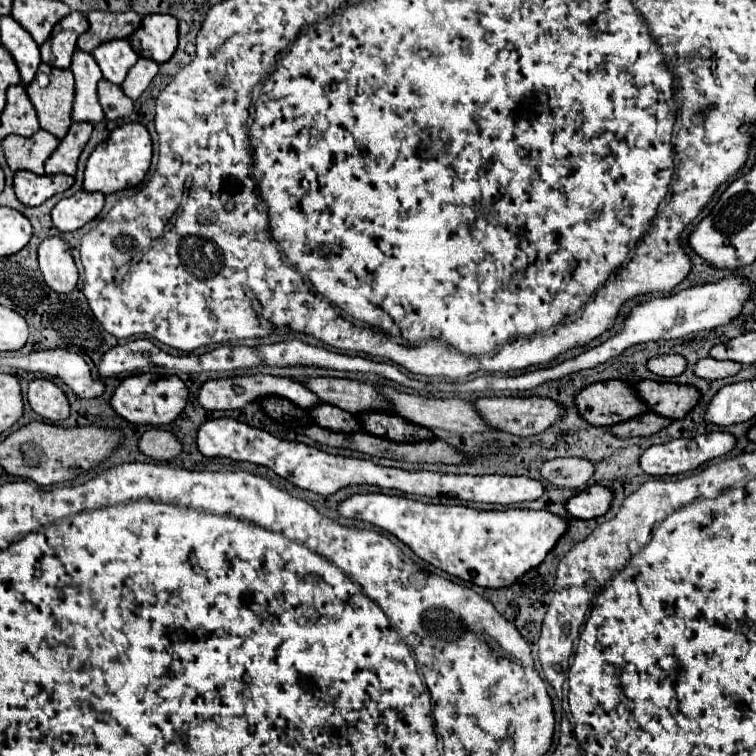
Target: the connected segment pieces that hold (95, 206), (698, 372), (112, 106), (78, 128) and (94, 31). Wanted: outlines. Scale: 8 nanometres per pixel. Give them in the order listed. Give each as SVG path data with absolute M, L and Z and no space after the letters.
M77 192L71 198L63 198L51 212L53 226L59 232L75 232L91 222L103 208L103 194L95 192Z
M703 358L695 364L695 376L705 378L705 380L719 380L727 376L735 376L741 370L741 364L731 362L731 360L715 360L715 358Z
M101 80L97 90L99 90L99 102L103 106L105 118L109 122L115 122L119 118L127 118L133 112L133 102L123 94L121 86L115 86L107 80Z
M75 122L71 124L67 136L61 140L61 144L55 148L55 152L45 162L45 174L69 174L75 176L77 172L77 160L83 152L85 144L91 138L93 124L87 122Z
M89 12L89 30L79 36L77 48L83 52L93 52L99 44L129 38L141 24L141 16L135 12L111 14L111 12Z

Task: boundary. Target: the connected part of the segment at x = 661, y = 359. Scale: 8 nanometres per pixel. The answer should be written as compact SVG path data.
M663 354L663 356L655 356L647 362L647 368L657 374L657 376L679 376L685 370L685 358L679 354Z

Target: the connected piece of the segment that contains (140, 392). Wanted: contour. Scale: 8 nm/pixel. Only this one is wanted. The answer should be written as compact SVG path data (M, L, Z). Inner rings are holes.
M135 374L117 386L117 390L111 396L111 408L123 416L127 422L133 424L149 424L149 426L159 426L159 424L169 424L173 422L181 410L185 408L187 402L187 386L177 378L177 376L157 376L157 374Z

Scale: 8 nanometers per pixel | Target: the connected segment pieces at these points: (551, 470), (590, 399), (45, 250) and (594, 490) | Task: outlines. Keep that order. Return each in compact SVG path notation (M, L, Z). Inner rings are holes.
M555 458L543 462L539 472L553 486L581 490L593 474L593 464L583 458Z
M605 380L605 382L595 382L585 386L577 396L575 396L575 406L577 412L583 420L587 420L591 426L611 426L619 424L623 420L631 420L639 414L643 414L647 408L645 404L635 396L633 388L629 382L623 380Z
M47 238L39 246L39 270L45 284L57 294L69 294L77 284L77 266L61 238Z
M589 486L585 490L581 490L579 494L575 494L573 498L569 498L565 502L565 510L573 516L573 518L597 518L603 516L609 510L611 504L611 490L603 488L603 486Z

